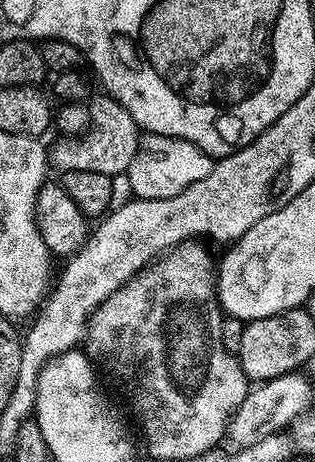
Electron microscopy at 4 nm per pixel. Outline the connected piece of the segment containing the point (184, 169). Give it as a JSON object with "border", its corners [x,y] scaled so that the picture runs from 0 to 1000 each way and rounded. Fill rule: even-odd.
{"border":[[[451,288],[448,310],[429,329],[429,346],[416,346],[403,370],[410,403],[422,409],[419,426],[463,429],[467,433],[530,433],[530,424],[568,424],[568,416],[606,407],[606,398],[619,398],[629,390],[644,390],[644,381],[657,381],[657,372],[670,372],[676,355],[679,344],[667,335],[644,331],[619,312],[606,312],[594,303]]]}

